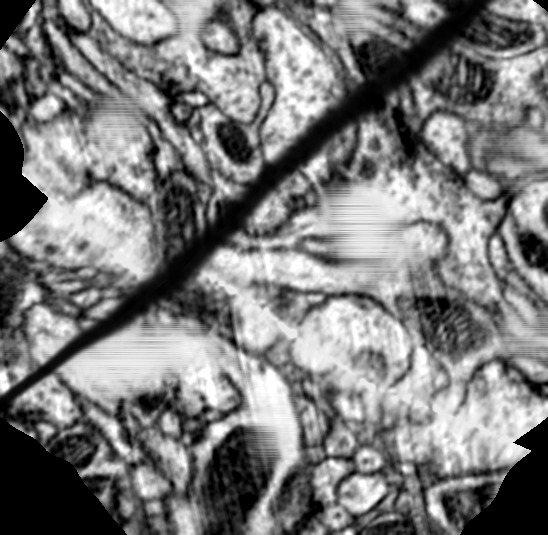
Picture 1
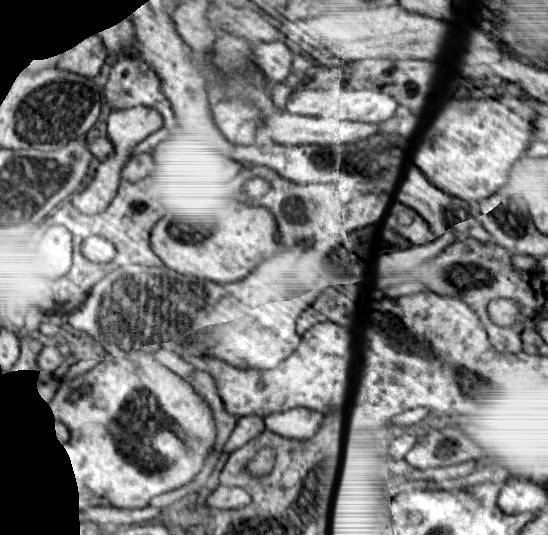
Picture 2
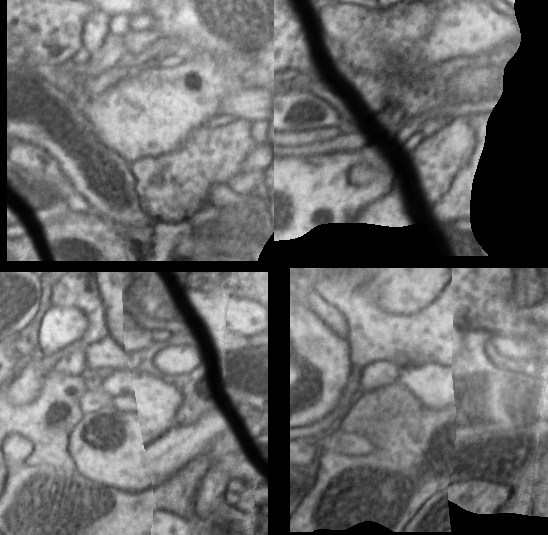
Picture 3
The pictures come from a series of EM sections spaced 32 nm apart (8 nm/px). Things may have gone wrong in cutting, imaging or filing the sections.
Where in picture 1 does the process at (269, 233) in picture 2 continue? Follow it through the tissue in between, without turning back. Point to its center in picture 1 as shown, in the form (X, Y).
(370, 348)

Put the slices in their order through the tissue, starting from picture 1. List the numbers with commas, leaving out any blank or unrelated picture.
1, 3, 2

